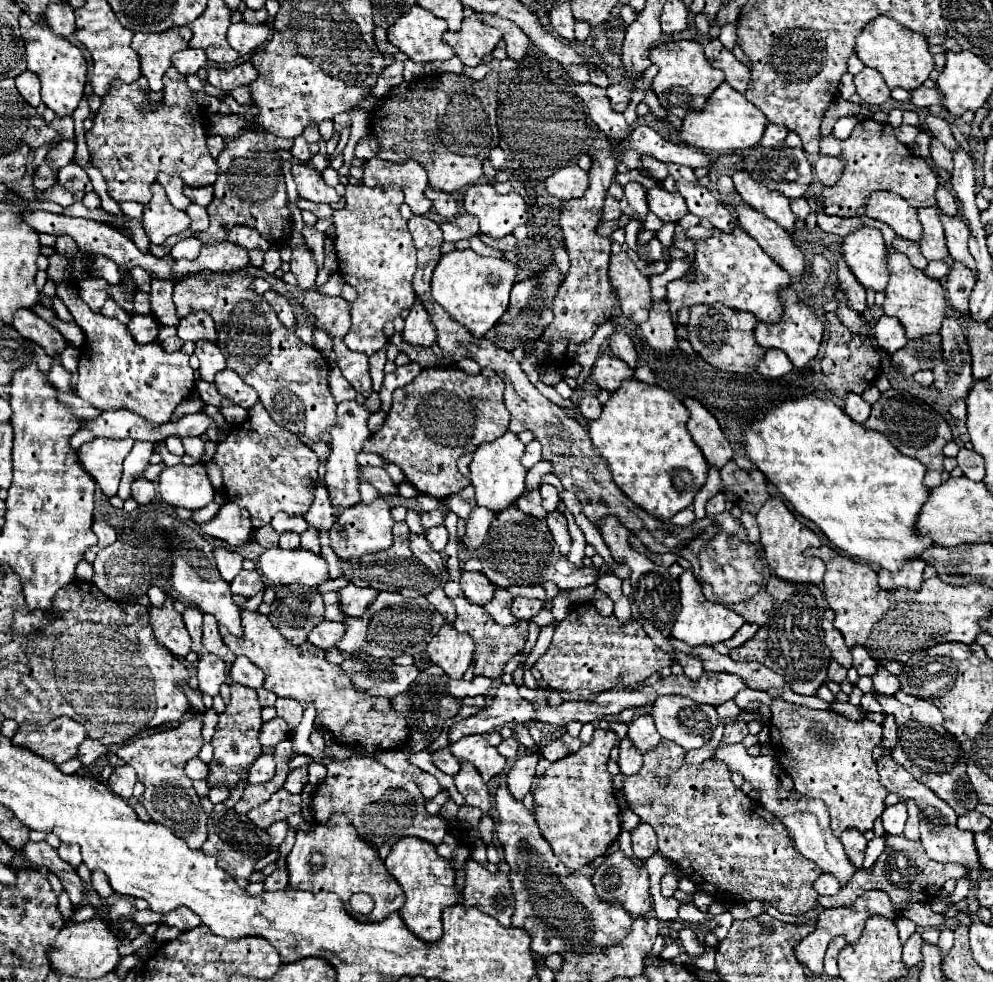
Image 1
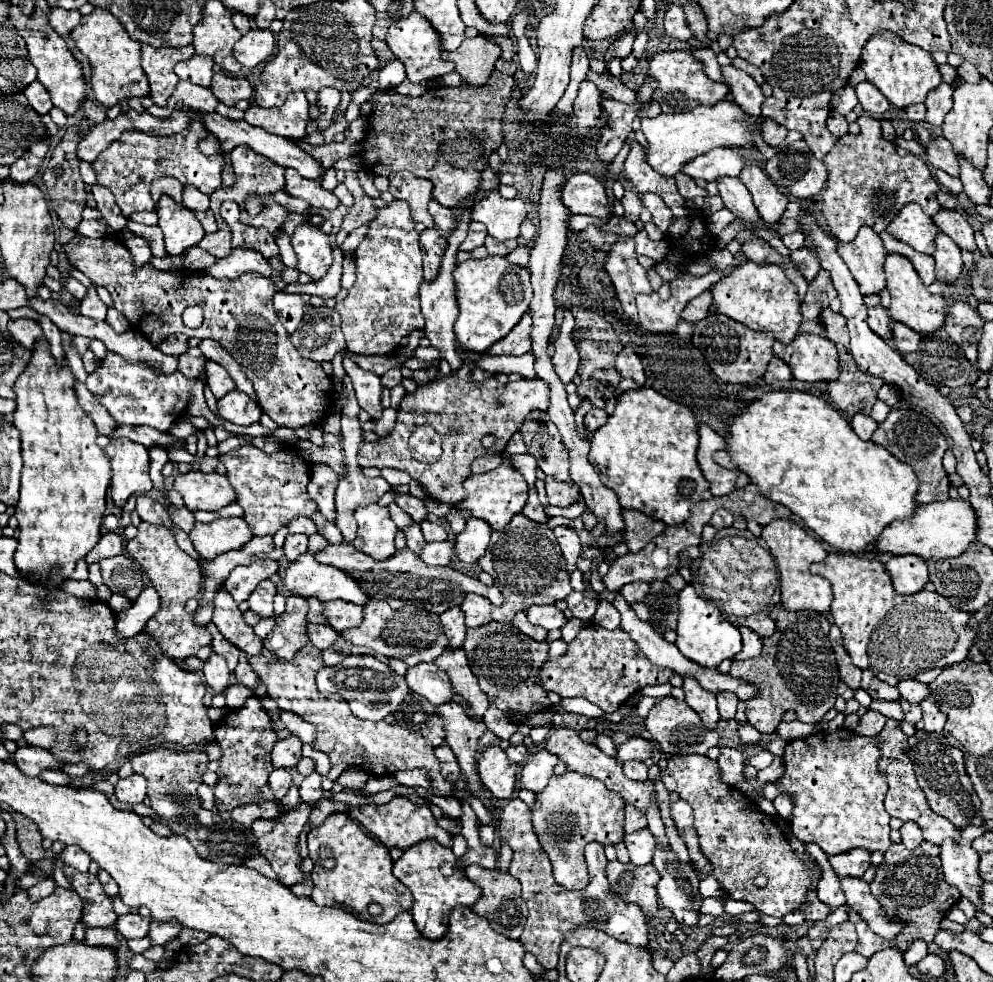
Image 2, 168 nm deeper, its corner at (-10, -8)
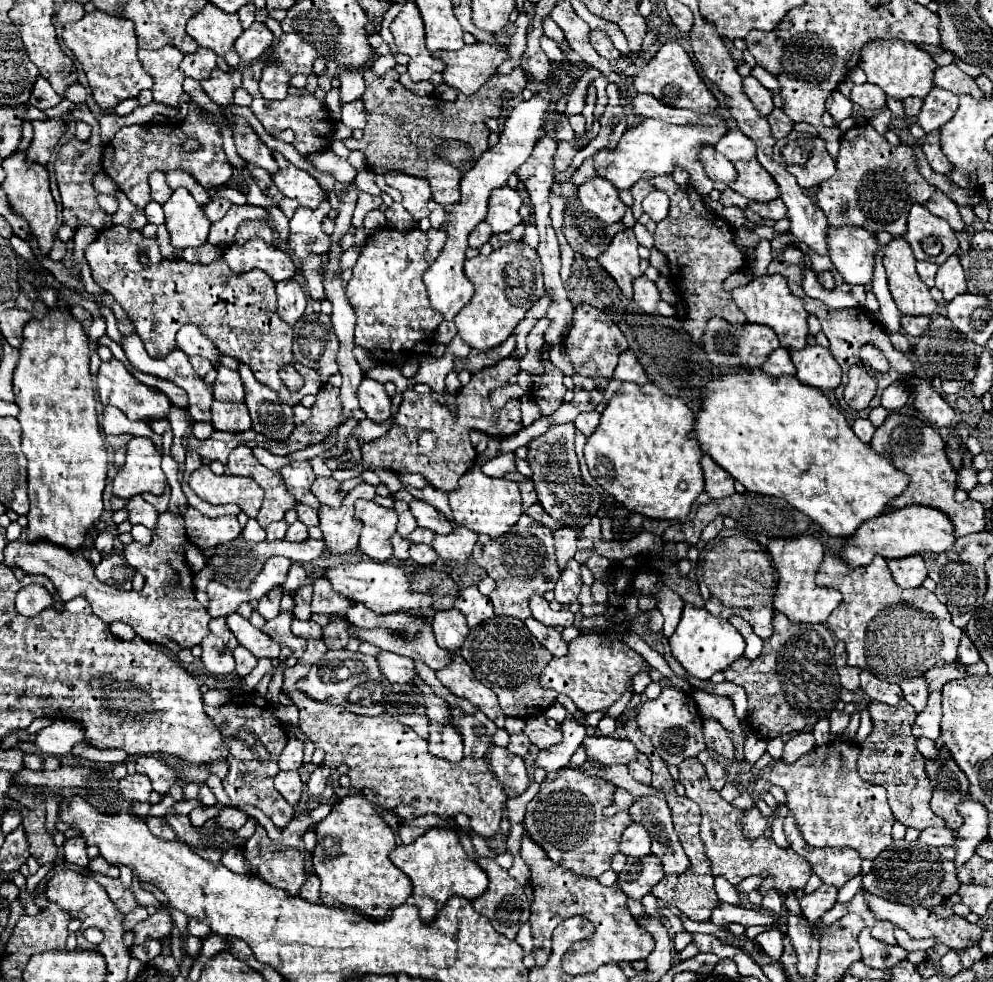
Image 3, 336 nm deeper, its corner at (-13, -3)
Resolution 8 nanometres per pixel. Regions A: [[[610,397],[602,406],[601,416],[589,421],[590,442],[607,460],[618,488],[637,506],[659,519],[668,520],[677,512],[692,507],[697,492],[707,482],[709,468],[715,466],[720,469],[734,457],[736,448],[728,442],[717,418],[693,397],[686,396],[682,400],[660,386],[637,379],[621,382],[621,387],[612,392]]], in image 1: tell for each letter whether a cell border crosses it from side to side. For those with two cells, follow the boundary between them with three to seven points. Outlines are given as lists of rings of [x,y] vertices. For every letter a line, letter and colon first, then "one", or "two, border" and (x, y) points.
A: two, border (683, 400), (682, 403), (688, 411), (686, 430), (710, 466)

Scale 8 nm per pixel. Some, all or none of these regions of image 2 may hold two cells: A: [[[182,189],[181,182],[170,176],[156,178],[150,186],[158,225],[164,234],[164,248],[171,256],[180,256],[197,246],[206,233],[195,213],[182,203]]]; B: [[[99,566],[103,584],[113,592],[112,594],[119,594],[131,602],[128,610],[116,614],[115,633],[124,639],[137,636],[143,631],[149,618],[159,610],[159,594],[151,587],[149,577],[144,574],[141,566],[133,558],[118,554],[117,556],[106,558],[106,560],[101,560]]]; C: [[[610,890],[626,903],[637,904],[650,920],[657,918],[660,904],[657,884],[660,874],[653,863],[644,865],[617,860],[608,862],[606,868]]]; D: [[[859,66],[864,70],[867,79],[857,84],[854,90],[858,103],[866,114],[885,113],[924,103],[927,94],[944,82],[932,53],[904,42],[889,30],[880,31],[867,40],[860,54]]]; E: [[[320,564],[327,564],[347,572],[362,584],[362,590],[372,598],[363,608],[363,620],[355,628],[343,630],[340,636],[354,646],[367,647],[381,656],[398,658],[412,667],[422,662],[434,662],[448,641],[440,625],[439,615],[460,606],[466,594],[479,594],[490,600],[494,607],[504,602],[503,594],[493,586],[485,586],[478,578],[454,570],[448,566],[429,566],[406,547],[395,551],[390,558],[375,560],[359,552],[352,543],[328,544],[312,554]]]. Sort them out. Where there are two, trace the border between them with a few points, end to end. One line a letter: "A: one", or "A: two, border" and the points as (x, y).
A: two, border (155, 202), (165, 194), (181, 203)
B: two, border (149, 585), (146, 584), (140, 590), (132, 603)
C: one
D: two, border (865, 81), (868, 81), (893, 108)
E: two, border (372, 599), (382, 599), (393, 608), (400, 608), (405, 604), (417, 605), (438, 615)

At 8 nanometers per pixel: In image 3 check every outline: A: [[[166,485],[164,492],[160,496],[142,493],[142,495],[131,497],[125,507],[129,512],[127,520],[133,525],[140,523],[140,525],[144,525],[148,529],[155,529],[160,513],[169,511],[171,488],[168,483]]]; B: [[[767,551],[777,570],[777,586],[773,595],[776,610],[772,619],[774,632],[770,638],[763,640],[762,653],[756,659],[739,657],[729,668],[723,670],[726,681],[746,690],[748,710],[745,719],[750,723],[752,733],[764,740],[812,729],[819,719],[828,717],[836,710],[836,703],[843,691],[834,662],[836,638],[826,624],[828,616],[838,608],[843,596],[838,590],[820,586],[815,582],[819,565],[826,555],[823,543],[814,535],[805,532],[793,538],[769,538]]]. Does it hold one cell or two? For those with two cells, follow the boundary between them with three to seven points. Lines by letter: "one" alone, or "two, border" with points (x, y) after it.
A: two, border (140, 496), (147, 500), (159, 514)
B: two, border (776, 612), (782, 612), (795, 623), (825, 623)

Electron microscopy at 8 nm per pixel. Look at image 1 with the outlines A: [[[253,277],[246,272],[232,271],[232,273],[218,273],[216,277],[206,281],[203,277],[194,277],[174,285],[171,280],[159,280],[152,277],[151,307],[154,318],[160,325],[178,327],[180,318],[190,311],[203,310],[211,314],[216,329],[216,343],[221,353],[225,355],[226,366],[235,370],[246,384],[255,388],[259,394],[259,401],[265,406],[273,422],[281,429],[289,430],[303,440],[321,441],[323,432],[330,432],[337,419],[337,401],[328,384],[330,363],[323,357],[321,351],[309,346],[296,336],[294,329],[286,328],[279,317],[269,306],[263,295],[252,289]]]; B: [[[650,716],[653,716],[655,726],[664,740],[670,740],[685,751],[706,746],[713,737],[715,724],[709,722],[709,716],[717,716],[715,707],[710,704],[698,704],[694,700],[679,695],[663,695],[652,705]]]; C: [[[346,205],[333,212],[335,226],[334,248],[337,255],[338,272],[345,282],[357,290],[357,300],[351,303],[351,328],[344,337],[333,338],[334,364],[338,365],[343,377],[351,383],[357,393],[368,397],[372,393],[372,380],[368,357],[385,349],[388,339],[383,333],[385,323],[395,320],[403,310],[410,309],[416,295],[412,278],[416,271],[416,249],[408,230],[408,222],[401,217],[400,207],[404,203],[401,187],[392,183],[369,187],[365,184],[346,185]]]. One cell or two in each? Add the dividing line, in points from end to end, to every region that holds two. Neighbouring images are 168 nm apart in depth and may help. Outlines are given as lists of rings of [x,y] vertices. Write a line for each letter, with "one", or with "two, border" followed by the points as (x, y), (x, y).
A: two, border (174, 285), (171, 298), (179, 319)
B: one
C: two, border (344, 337), (344, 343), (350, 349), (360, 351), (367, 357)

